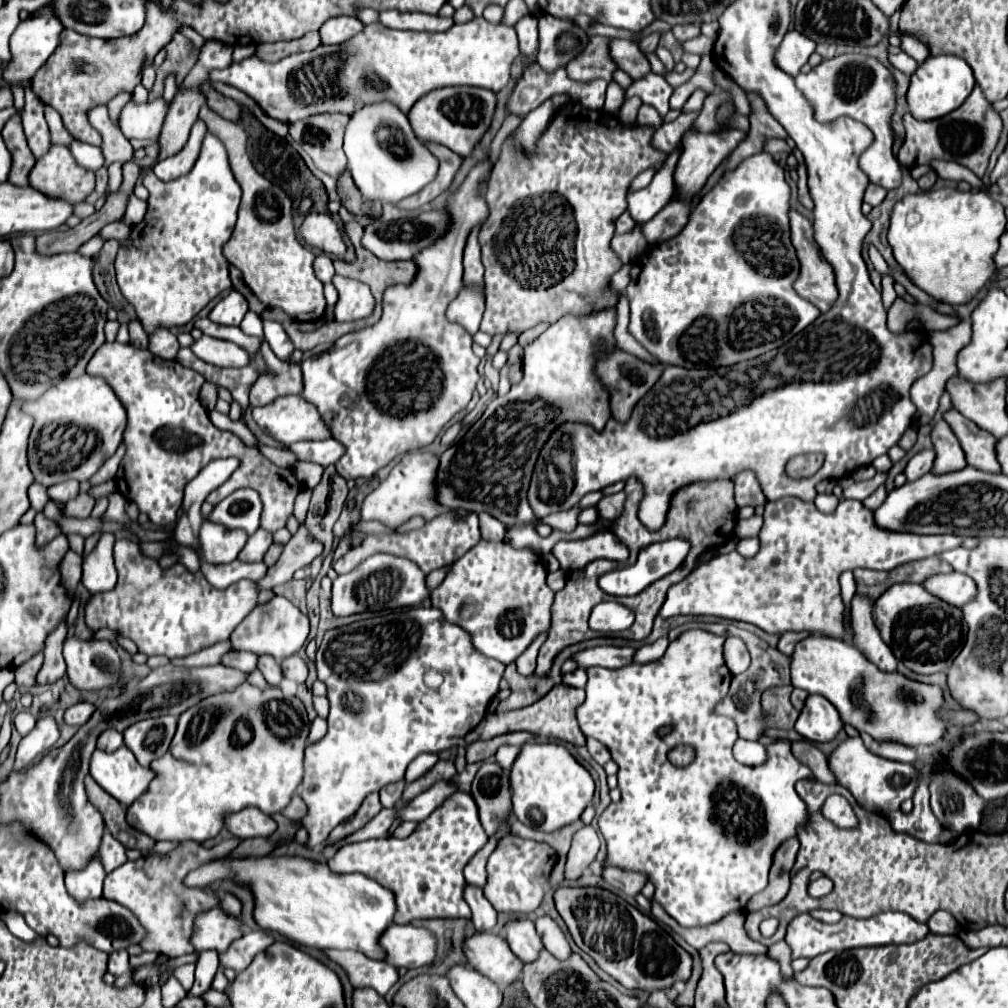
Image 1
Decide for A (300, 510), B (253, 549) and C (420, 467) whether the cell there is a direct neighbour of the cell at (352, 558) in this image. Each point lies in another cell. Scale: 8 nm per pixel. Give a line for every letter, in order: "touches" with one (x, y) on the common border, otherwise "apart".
A: apart
B: apart
C: touches (438, 514)

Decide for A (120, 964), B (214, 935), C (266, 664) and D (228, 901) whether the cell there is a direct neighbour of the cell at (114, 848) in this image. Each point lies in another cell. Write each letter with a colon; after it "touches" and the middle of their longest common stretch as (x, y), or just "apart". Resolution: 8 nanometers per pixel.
A: apart
B: apart
C: apart
D: apart

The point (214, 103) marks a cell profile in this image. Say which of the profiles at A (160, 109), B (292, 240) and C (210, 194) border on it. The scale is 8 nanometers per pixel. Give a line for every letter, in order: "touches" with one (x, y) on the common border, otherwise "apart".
A: apart
B: touches (221, 115)
C: apart

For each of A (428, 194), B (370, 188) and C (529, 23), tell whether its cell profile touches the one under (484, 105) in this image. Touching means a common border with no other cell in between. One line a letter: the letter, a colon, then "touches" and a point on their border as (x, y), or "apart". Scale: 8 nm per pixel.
A: touches (447, 148)
B: touches (413, 130)
C: apart

